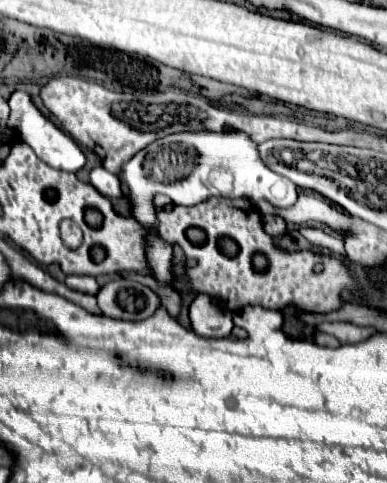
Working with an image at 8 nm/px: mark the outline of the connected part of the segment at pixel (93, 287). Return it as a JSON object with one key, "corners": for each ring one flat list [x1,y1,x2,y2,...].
{"corners":[[69,275,65,279,65,285,77,291,83,291,83,293,91,293,91,295,99,291,99,283,95,281,95,277,85,277,85,275]]}

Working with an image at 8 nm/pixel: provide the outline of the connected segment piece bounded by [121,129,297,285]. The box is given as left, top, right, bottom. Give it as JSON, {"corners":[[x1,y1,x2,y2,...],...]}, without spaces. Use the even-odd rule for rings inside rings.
{"corners":[[239,129,183,131,157,139,153,145,141,149,141,153,137,153,129,163,125,163,121,177,131,189,129,199,133,203,133,217,149,231,147,257,153,277,165,285,171,283,171,247,151,233,151,227,155,227,155,207,151,203,155,193,183,195,181,191,203,191,203,199,213,195,229,199,247,197,253,203,265,199,277,209,287,209,297,201,297,187,289,179,271,171,261,159,257,143]]}

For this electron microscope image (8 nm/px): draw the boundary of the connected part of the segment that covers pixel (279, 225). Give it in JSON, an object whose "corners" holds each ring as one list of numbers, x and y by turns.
{"corners":[[263,215,263,227,273,237,279,237,279,235,283,235,287,231,285,221,279,215]]}

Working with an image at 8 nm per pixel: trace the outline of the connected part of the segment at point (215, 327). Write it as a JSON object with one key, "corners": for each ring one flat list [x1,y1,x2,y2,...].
{"corners":[[197,295,189,307,189,319,195,333,201,337,229,337,233,315,227,313,209,295]]}

